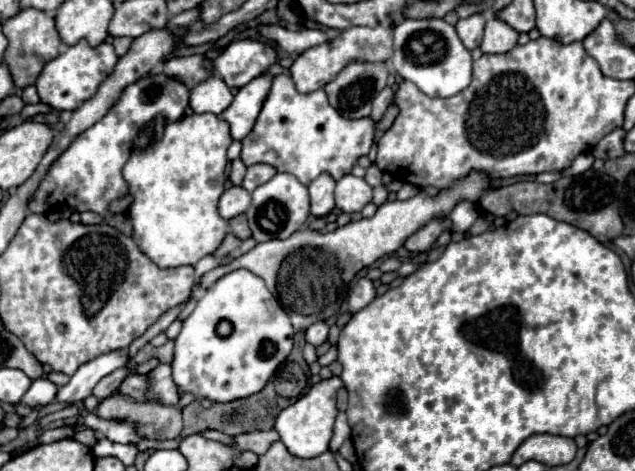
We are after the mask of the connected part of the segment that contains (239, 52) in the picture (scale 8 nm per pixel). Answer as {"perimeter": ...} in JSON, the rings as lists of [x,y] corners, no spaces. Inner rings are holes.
{"perimeter":[[[234,41],[214,61],[214,73],[222,77],[228,87],[244,87],[276,63],[276,51],[262,41]]]}

